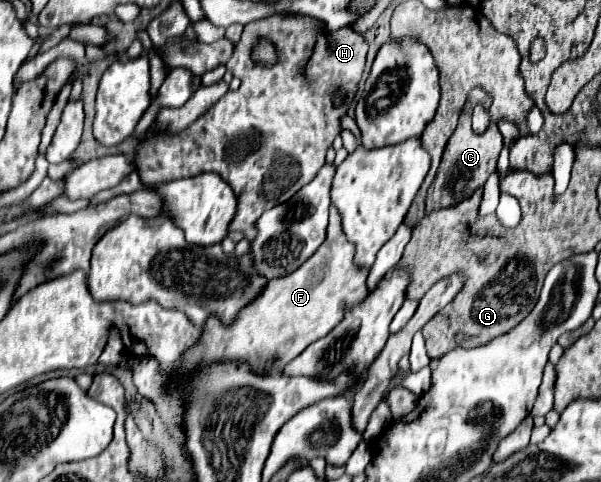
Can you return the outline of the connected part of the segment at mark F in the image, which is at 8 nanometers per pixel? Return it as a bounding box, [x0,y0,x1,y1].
[183,205,369,371]

